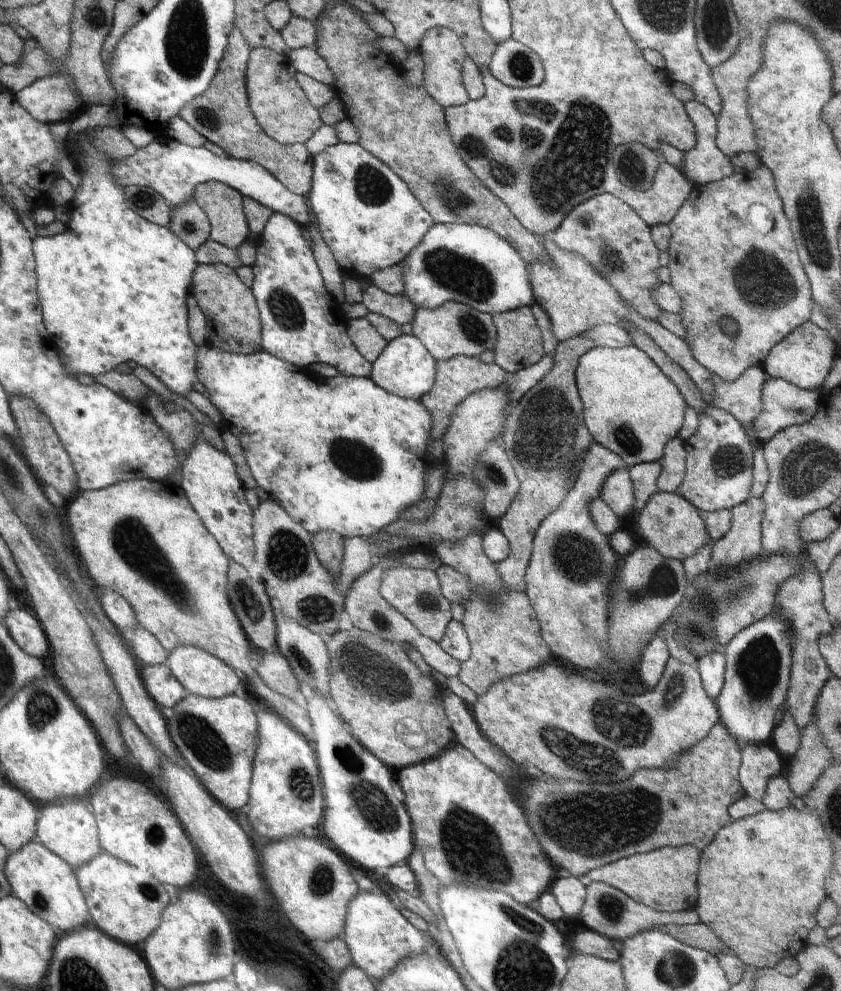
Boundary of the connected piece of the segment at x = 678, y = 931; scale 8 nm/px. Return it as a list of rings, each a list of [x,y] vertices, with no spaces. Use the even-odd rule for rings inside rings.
[[[701,922],[695,925],[660,925],[654,928],[654,930],[669,934],[684,944],[712,954],[714,951],[728,949],[725,943],[711,931],[711,928]]]

